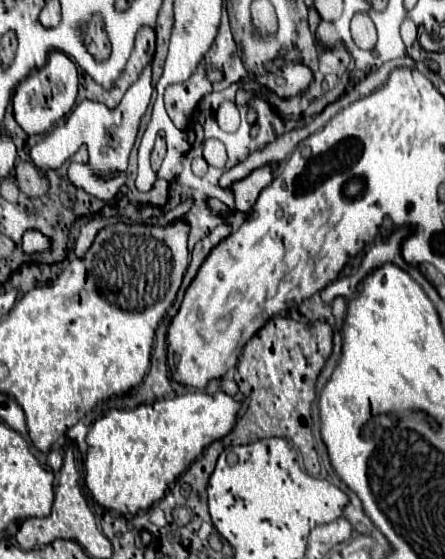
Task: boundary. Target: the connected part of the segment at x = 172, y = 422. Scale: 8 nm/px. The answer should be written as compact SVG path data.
M192 392L178 398L162 398L154 404L142 404L134 410L110 410L106 416L96 420L88 432L90 450L84 462L86 488L100 506L118 514L134 516L140 510L152 508L164 498L168 486L174 484L198 456L202 456L206 446L210 446L214 440L222 440L232 430L238 410L240 402L222 392L214 396Z

